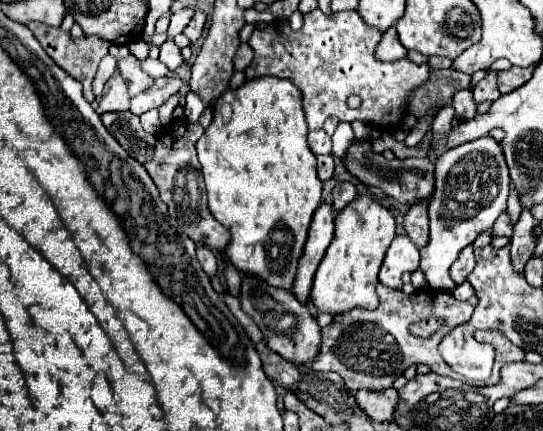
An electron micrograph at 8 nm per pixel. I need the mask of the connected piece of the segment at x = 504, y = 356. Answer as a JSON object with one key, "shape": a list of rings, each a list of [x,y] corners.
{"shape":[[[477,331],[477,341],[489,343],[495,347],[495,365],[493,365],[493,377],[489,377],[487,381],[467,381],[463,377],[459,377],[465,383],[471,385],[495,385],[499,381],[499,369],[503,363],[511,363],[511,361],[523,361],[525,353],[523,349],[515,347],[507,337],[503,337],[503,333],[499,331]]]}

